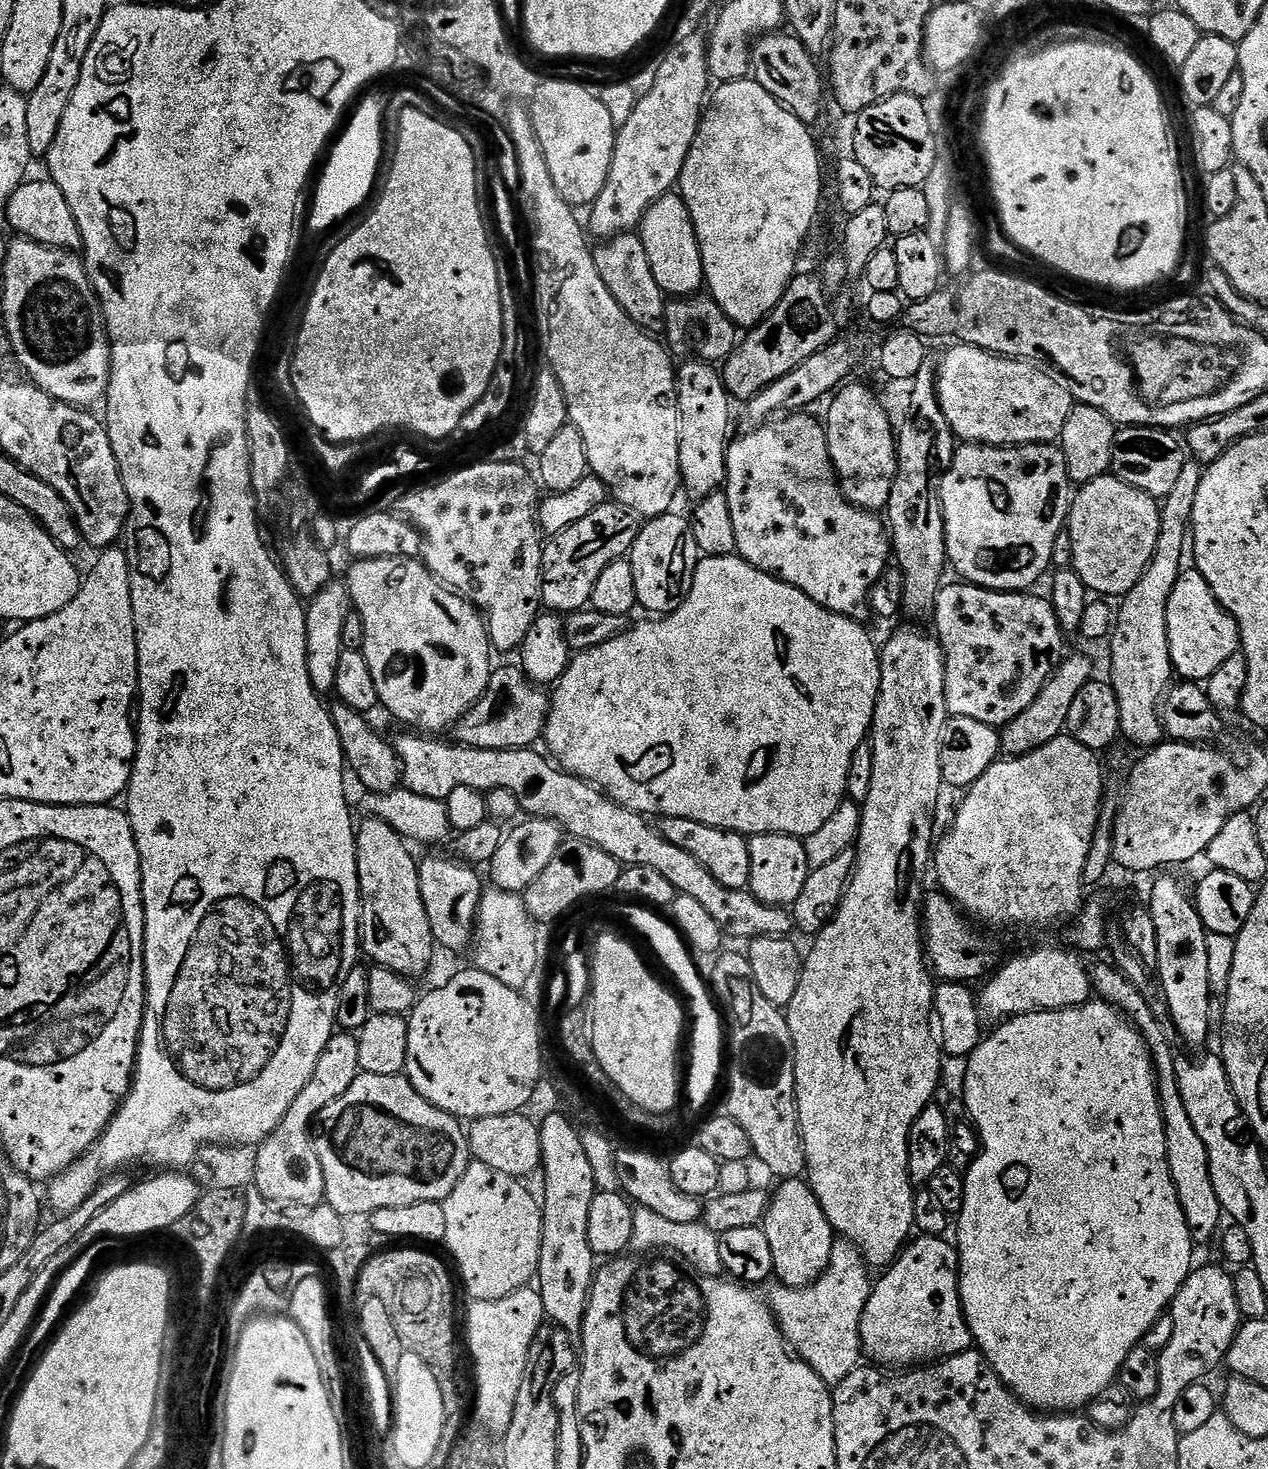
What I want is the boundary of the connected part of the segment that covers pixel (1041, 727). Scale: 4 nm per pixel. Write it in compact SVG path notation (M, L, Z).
M1070 656L1053 672L1038 698L1034 698L1026 711L1018 714L1018 718L1014 718L1003 729L1002 748L1009 757L1032 752L1041 744L1055 740L1065 731L1074 698L1078 698L1080 691L1093 679L1091 662L1084 656Z

